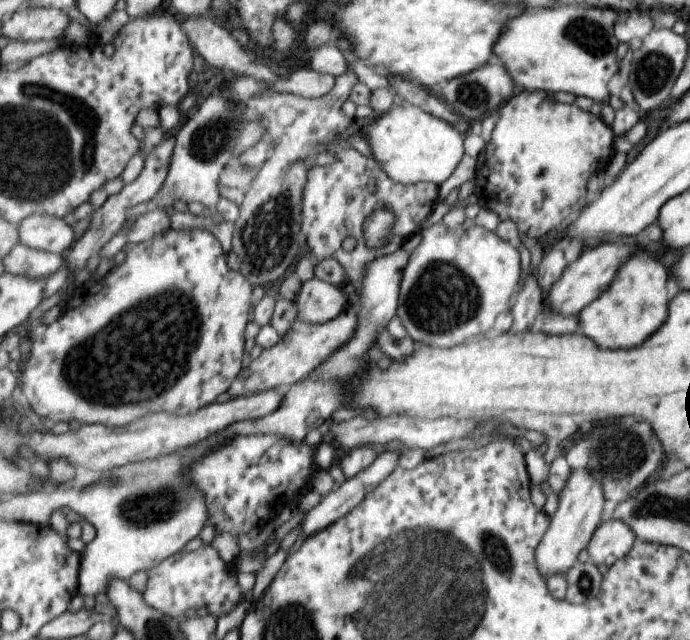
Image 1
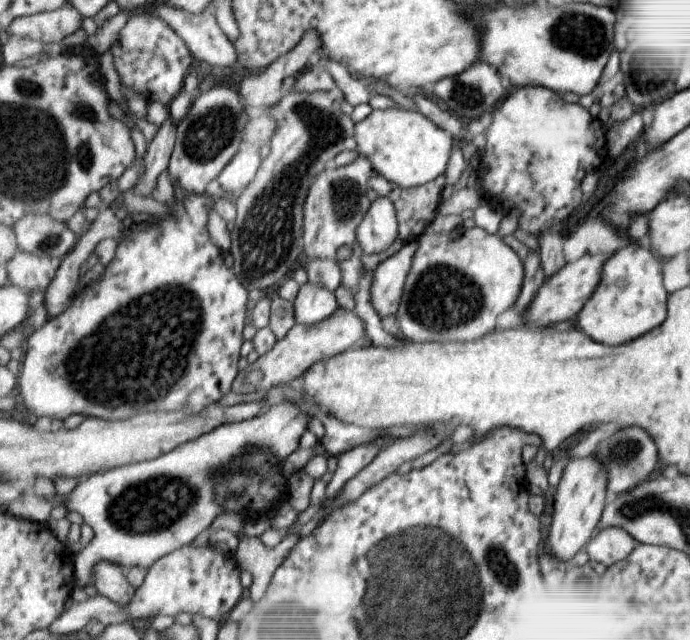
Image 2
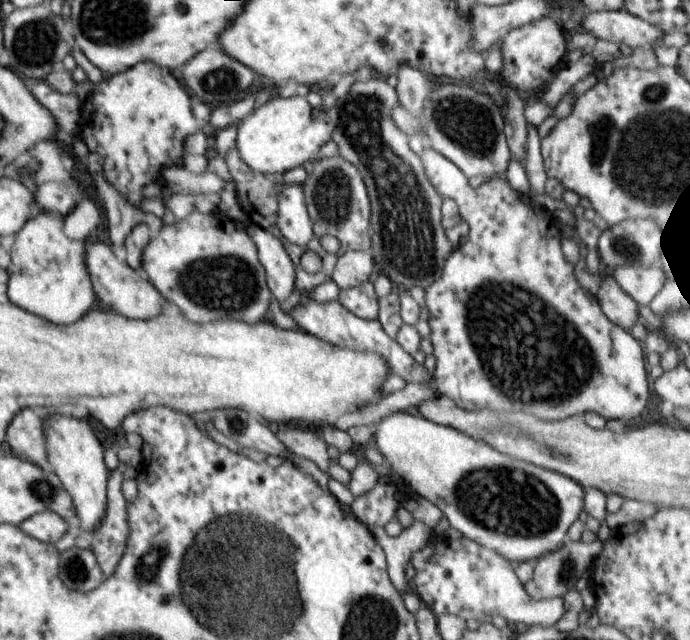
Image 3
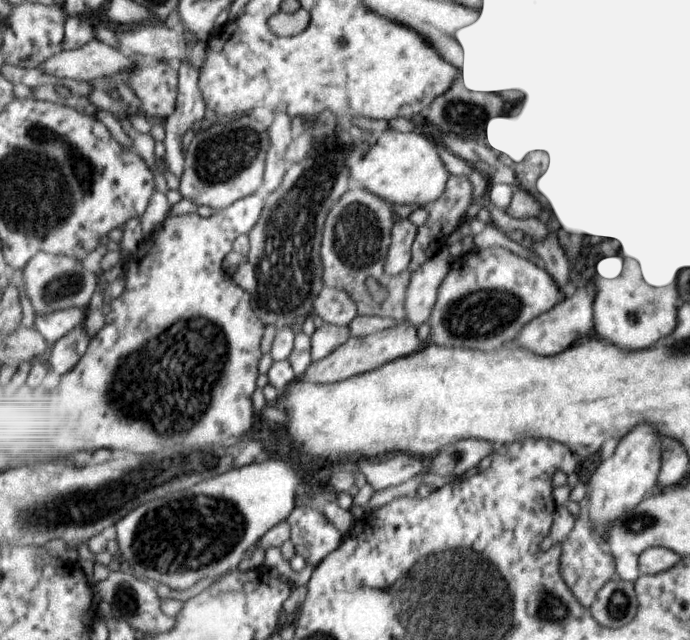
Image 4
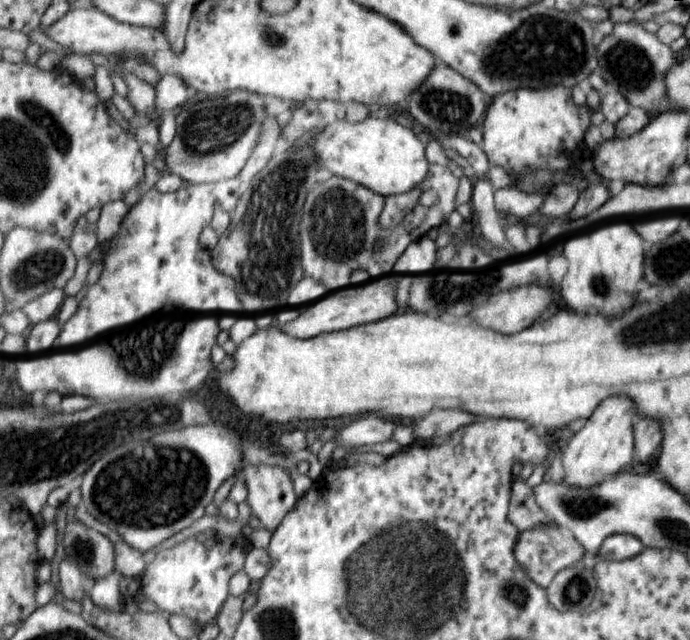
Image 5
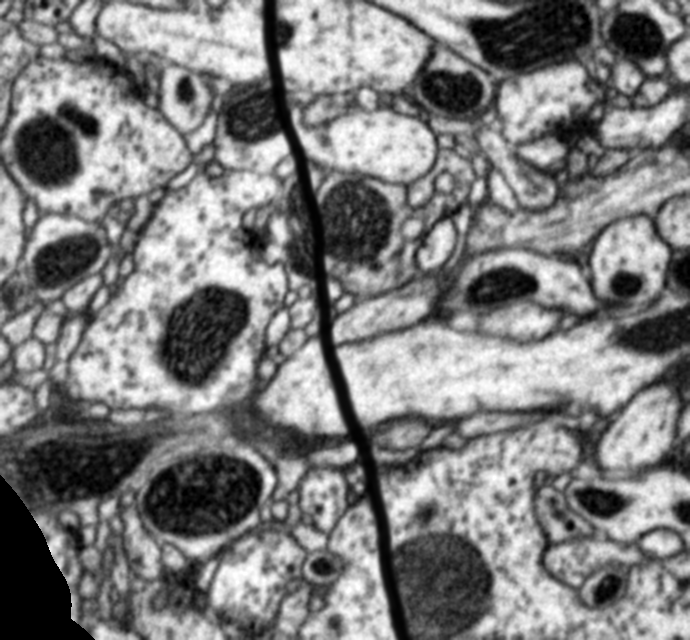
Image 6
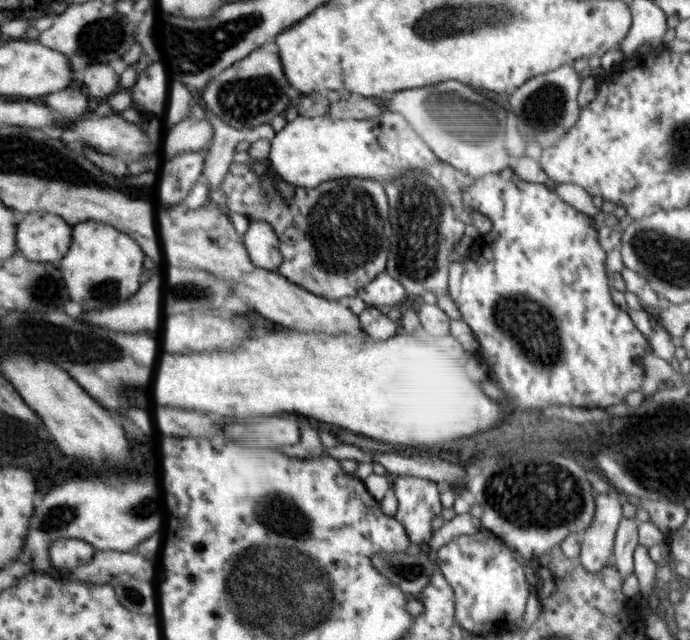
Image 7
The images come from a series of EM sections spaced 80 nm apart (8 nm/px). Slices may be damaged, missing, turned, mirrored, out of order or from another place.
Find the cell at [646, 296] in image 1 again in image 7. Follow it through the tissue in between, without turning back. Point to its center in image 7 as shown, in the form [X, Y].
[102, 268]

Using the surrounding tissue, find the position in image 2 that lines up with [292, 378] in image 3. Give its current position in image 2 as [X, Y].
[374, 389]

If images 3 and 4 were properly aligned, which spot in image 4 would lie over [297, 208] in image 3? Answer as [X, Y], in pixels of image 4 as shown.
[395, 241]

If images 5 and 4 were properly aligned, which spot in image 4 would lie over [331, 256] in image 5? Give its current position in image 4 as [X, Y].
[350, 272]

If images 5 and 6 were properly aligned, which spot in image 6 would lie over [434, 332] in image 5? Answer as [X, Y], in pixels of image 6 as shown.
[462, 338]

